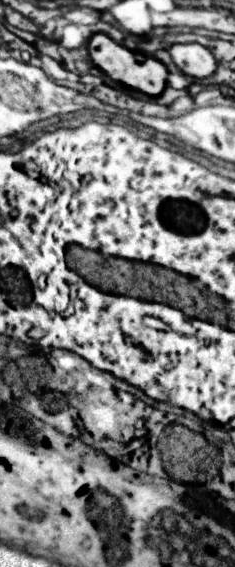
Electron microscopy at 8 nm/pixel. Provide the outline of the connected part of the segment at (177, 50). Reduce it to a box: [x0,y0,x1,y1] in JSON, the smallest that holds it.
[169,44,217,78]

